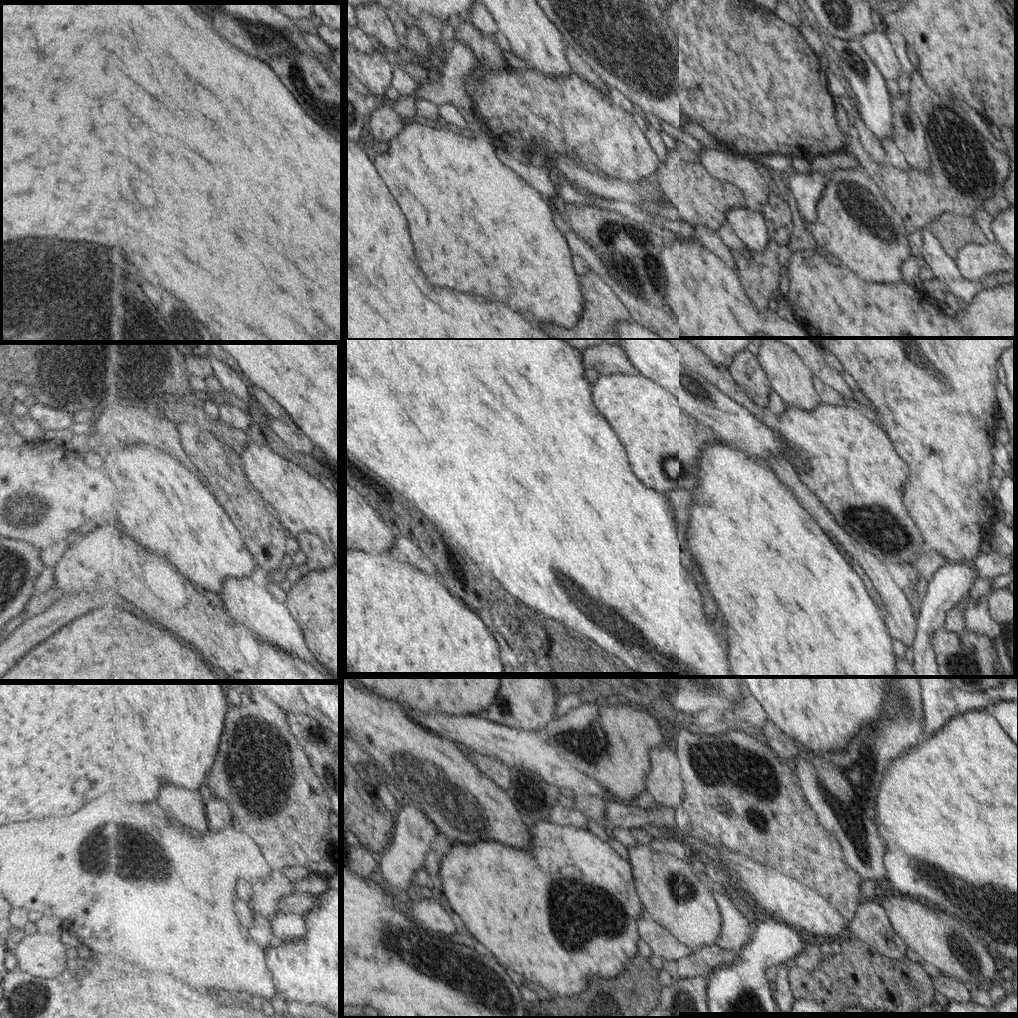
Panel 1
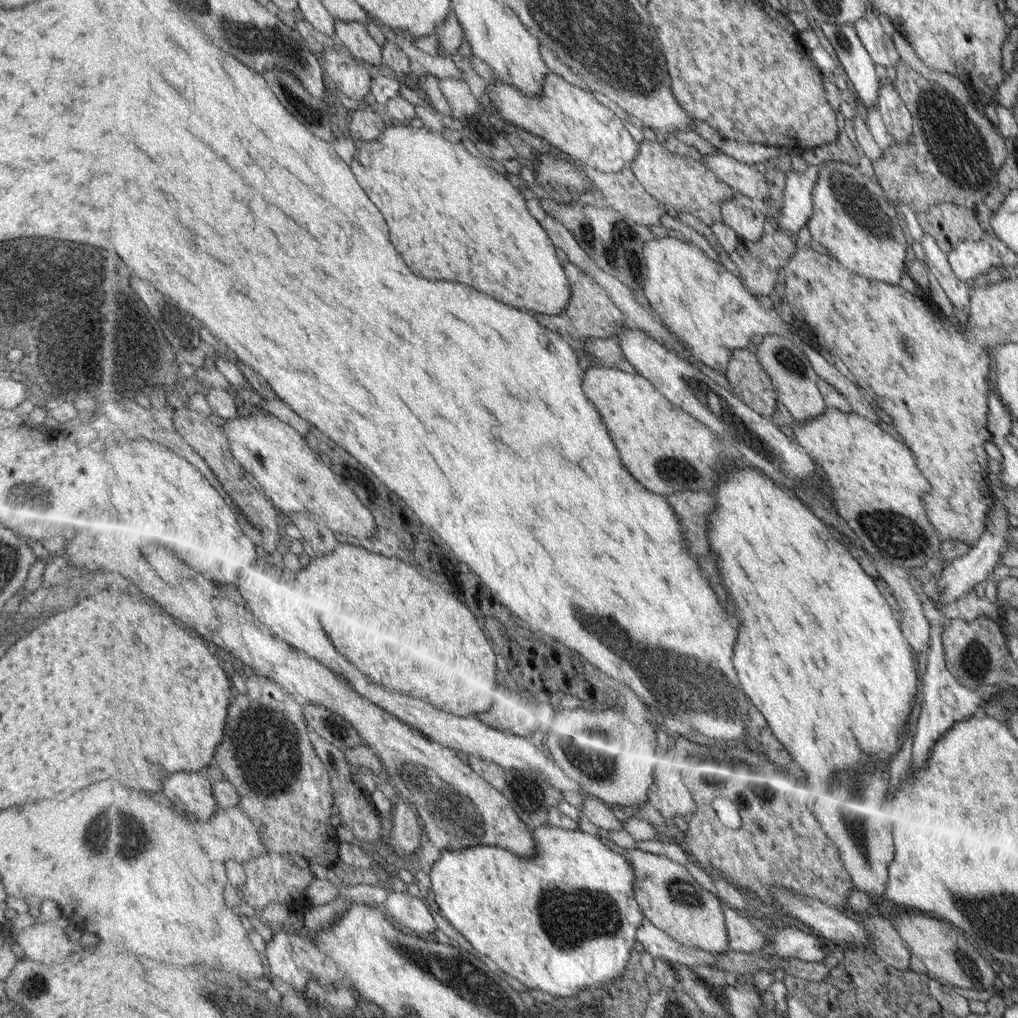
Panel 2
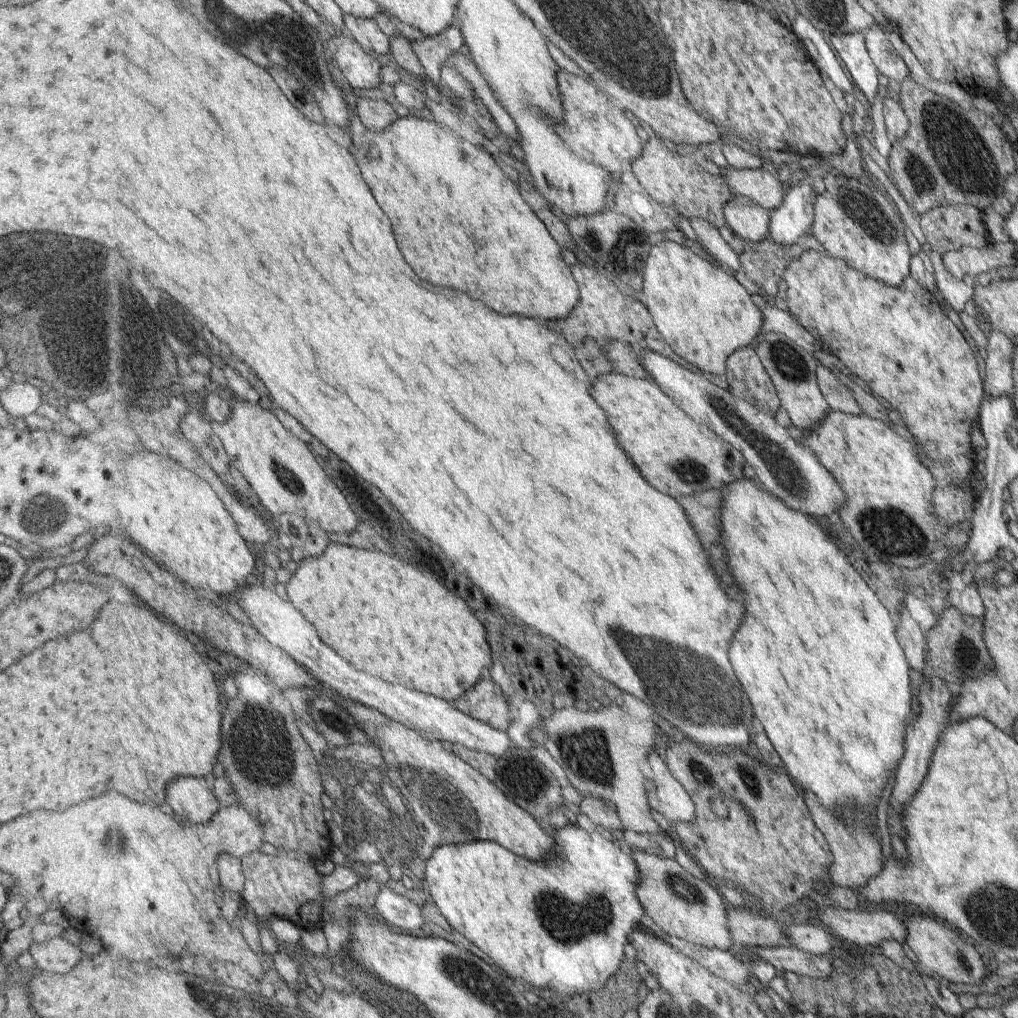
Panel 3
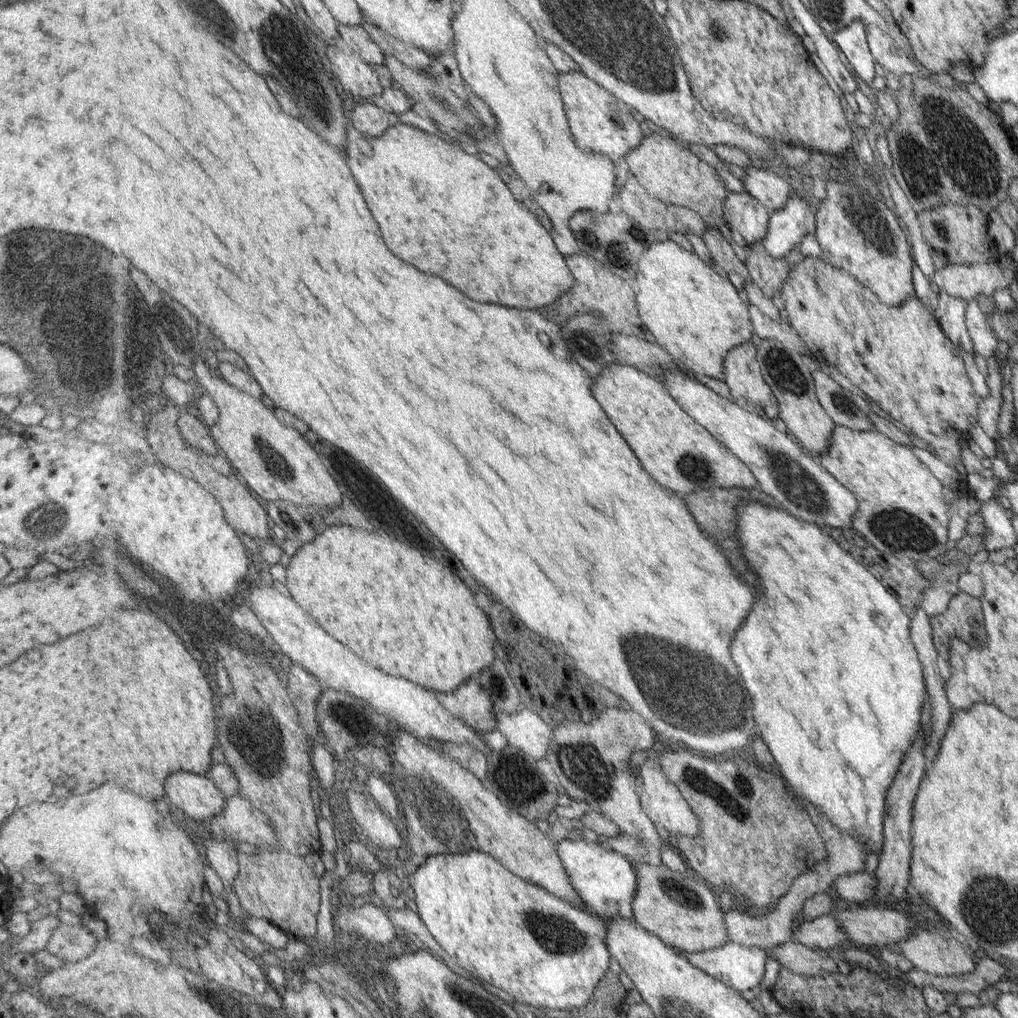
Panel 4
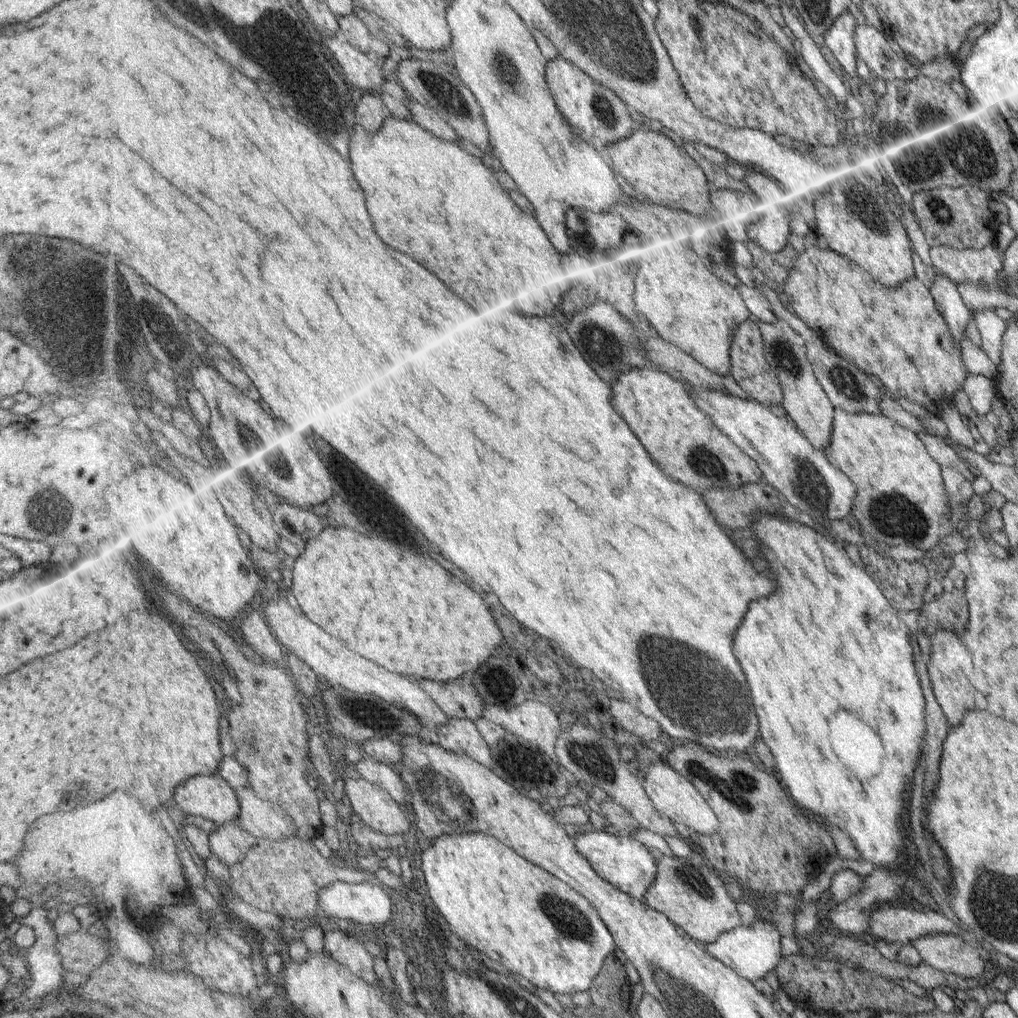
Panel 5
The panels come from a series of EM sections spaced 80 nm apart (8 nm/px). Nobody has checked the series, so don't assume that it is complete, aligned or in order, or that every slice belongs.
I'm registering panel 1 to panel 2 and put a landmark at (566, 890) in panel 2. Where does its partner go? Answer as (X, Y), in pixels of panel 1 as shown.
(569, 887)

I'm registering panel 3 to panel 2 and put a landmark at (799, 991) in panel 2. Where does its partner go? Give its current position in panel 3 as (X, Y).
(796, 988)

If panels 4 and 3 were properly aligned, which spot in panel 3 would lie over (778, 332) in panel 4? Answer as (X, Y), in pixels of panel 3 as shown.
(777, 322)

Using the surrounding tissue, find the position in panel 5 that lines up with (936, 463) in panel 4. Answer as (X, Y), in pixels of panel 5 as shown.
(932, 445)

